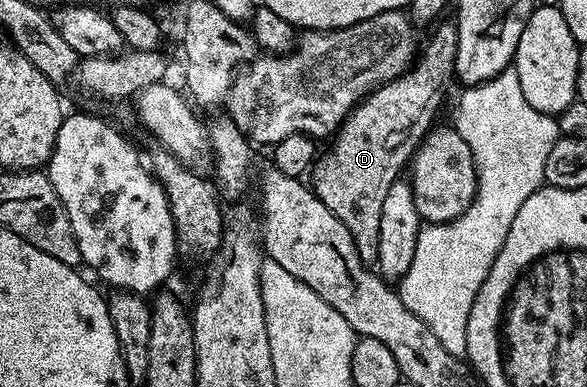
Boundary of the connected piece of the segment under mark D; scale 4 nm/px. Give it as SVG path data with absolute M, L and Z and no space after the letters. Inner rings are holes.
M437 23L431 29L432 37L428 45L421 47L418 59L398 78L372 89L355 108L349 112L344 123L340 125L338 133L331 141L332 149L321 155L310 169L310 187L320 201L340 219L342 226L350 230L354 238L354 246L362 258L362 262L369 266L375 265L378 258L378 229L382 219L382 202L390 191L390 186L401 179L400 172L409 167L410 161L416 154L420 141L432 131L437 123L436 111L444 104L444 95L448 87L454 84L456 74L456 55L458 54L458 30L455 23Z

